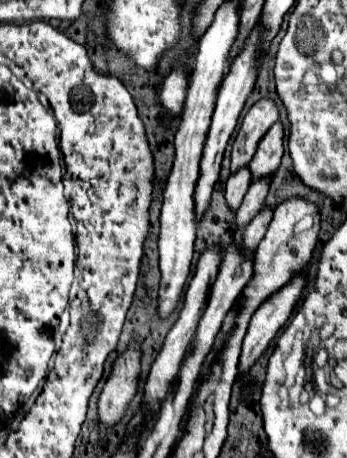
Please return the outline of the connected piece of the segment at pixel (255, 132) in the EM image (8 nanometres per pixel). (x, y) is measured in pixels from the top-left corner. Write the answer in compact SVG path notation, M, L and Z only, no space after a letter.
M261 98L251 106L247 116L241 122L239 134L233 142L233 152L231 152L231 172L239 170L241 166L247 166L251 162L251 156L255 154L255 148L263 134L271 128L271 124L279 120L279 108L275 106L273 100Z

